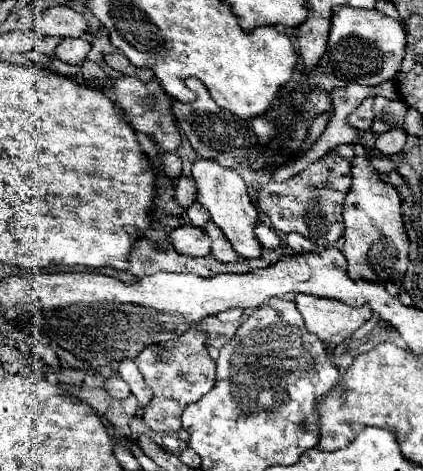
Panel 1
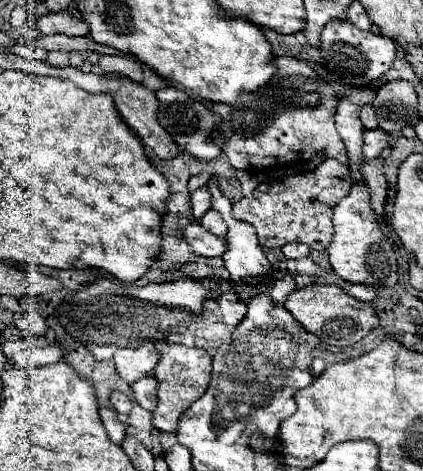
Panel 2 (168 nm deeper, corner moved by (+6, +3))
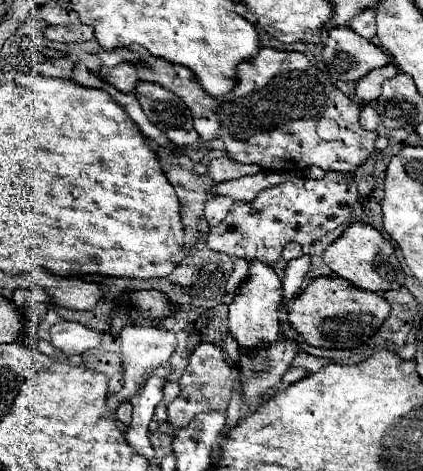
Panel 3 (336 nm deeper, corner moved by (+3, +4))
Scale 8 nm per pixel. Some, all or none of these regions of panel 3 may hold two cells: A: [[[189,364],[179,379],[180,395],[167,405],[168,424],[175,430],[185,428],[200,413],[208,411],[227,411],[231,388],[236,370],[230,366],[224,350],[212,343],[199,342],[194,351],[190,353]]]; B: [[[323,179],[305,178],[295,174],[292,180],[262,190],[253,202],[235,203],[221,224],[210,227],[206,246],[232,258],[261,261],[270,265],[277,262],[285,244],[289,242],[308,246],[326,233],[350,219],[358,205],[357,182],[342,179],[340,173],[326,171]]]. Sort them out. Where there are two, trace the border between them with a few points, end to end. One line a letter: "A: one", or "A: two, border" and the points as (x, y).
A: one
B: one

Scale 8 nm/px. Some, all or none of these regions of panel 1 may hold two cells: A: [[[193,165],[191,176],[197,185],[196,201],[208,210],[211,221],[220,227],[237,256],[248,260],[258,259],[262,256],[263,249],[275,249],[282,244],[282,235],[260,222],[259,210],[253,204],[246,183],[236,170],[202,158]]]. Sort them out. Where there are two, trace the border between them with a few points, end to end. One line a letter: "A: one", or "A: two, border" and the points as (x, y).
A: two, border (259, 222), (255, 225), (254, 231), (257, 240), (263, 248)

